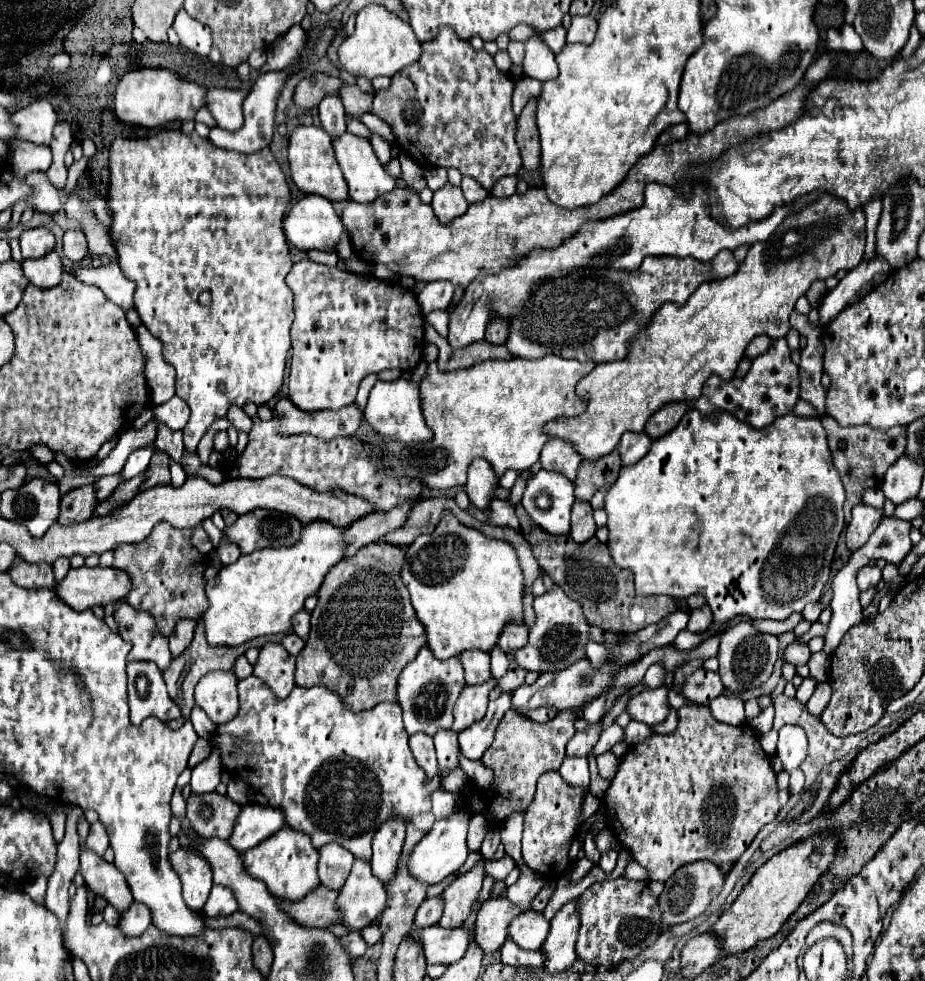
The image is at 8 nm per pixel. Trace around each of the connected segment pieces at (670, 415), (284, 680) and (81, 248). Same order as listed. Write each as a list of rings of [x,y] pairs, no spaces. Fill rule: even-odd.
[[[676,402],[676,404],[666,404],[664,408],[660,408],[660,412],[654,412],[648,418],[646,424],[646,434],[650,438],[660,438],[666,436],[672,428],[676,428],[676,424],[680,422],[680,418],[686,414],[688,404],[686,402]]]
[[[268,642],[260,650],[260,658],[254,666],[254,674],[264,680],[278,698],[286,698],[294,684],[294,670],[296,670],[296,658],[286,652],[282,644]]]
[[[66,230],[64,234],[64,254],[68,260],[72,260],[72,264],[80,264],[86,258],[88,252],[88,244],[86,244],[86,236],[82,230]]]

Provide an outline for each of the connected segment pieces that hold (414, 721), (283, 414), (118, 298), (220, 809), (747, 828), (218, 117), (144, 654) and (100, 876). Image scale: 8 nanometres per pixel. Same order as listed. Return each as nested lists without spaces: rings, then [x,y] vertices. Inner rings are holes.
[[[420,648],[418,656],[404,666],[398,680],[398,704],[402,708],[402,718],[408,734],[424,732],[434,736],[438,730],[452,726],[452,706],[464,688],[464,668],[458,658],[438,660],[430,648]]]
[[[280,398],[274,416],[280,416],[280,434],[312,434],[322,440],[336,436],[354,436],[362,422],[362,410],[356,404],[340,408],[336,412],[304,412],[296,408],[288,398]]]
[[[110,262],[104,264],[100,268],[76,268],[74,276],[86,284],[94,284],[100,286],[100,290],[106,294],[106,298],[114,304],[118,304],[122,310],[130,310],[134,308],[134,284],[124,278],[124,274],[120,272],[120,266]]]
[[[218,792],[190,794],[186,802],[186,818],[190,826],[200,832],[200,836],[228,840],[236,816],[240,814],[240,806],[236,802],[228,796],[220,796]]]
[[[708,704],[682,706],[678,710],[678,726],[672,734],[652,734],[632,746],[616,778],[610,782],[604,802],[616,826],[612,828],[614,836],[646,868],[650,882],[666,882],[680,866],[696,860],[708,860],[718,866],[736,862],[760,828],[774,822],[780,810],[776,774],[770,766],[770,756],[760,746],[758,732],[748,724],[730,726],[718,722],[710,714]]]
[[[240,64],[238,68],[238,76],[243,81],[242,87],[238,90],[226,90],[226,88],[212,88],[208,90],[208,110],[212,112],[216,124],[224,130],[238,130],[244,124],[244,116],[242,116],[242,102],[248,96],[251,88],[251,68],[249,64]]]
[[[122,604],[114,612],[114,618],[118,620],[118,634],[134,644],[128,654],[128,662],[148,660],[154,662],[160,670],[166,670],[170,666],[172,656],[168,650],[168,638],[158,632],[148,612],[140,612],[128,604]]]
[[[82,848],[80,872],[84,876],[86,886],[94,894],[104,896],[108,900],[108,904],[112,904],[120,914],[126,912],[130,908],[130,904],[134,902],[132,892],[130,892],[124,876],[116,870],[116,866],[108,864],[102,856],[98,856],[96,852],[92,852],[88,848]]]

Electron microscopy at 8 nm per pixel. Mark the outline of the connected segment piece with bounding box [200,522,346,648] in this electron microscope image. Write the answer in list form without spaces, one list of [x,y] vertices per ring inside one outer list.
[[[312,522],[304,526],[302,538],[294,546],[242,554],[234,564],[224,566],[220,574],[206,584],[210,606],[200,620],[208,644],[212,648],[234,648],[258,636],[288,632],[292,616],[304,606],[308,596],[318,592],[328,570],[342,560],[344,530],[346,528],[336,528],[330,522]]]

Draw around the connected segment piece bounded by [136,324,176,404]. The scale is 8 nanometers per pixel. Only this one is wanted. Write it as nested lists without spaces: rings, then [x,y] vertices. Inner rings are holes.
[[[144,324],[136,328],[136,336],[140,342],[140,348],[144,352],[144,364],[146,364],[146,380],[148,390],[154,404],[164,404],[175,395],[176,372],[168,362],[162,358],[162,344],[158,338],[154,338]]]

